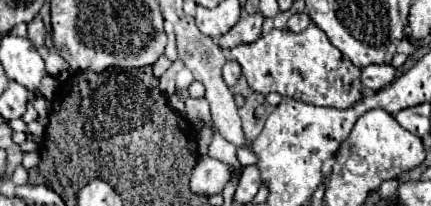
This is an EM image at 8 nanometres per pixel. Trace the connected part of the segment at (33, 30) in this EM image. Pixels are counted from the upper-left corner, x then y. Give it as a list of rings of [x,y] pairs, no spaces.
[[[36,17],[32,23],[28,23],[28,39],[34,43],[34,47],[44,45],[44,35],[46,35],[46,29],[44,29],[40,17]]]

